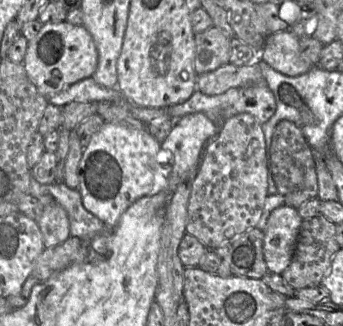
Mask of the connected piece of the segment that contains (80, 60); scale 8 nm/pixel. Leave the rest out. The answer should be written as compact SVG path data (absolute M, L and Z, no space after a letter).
M67 21L45 23L28 42L23 64L38 91L49 98L70 85L93 76L98 65L98 52L92 35L83 25L72 25Z

